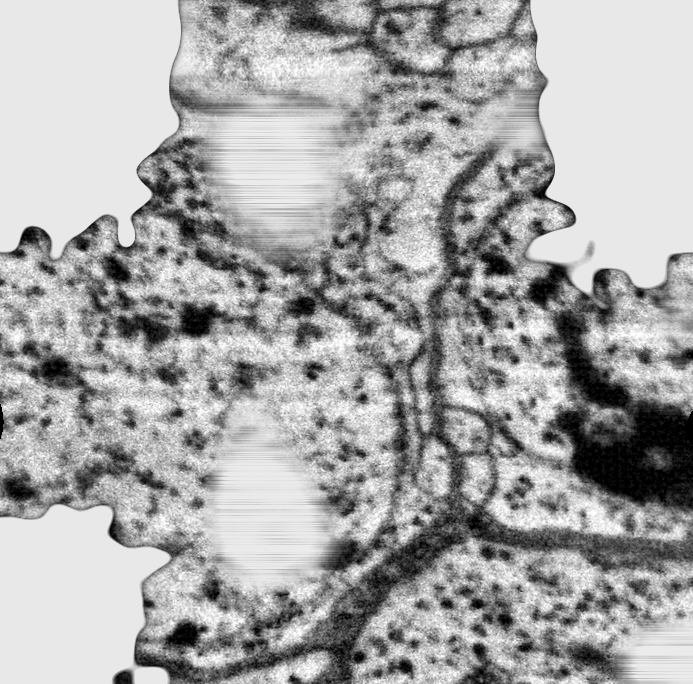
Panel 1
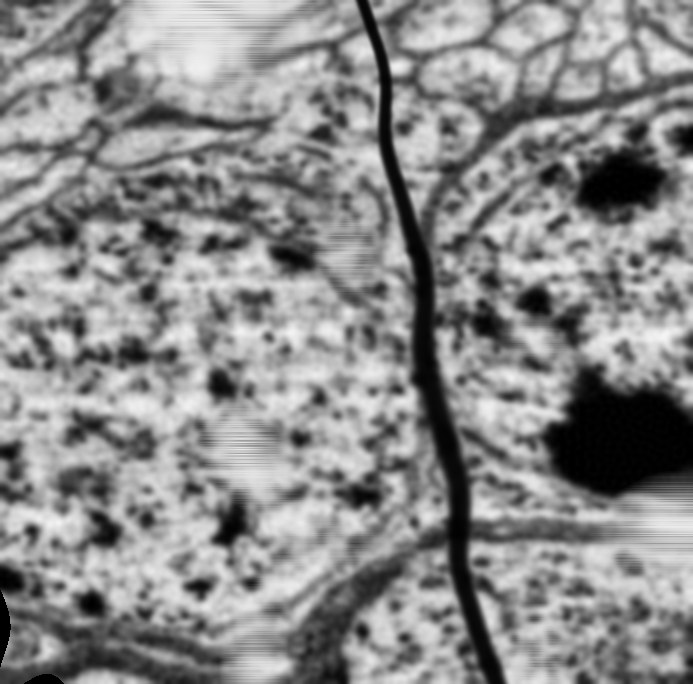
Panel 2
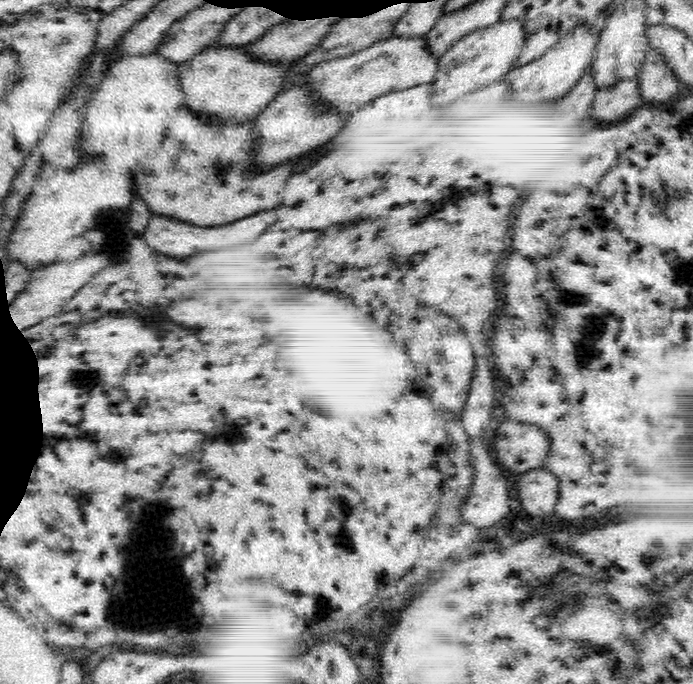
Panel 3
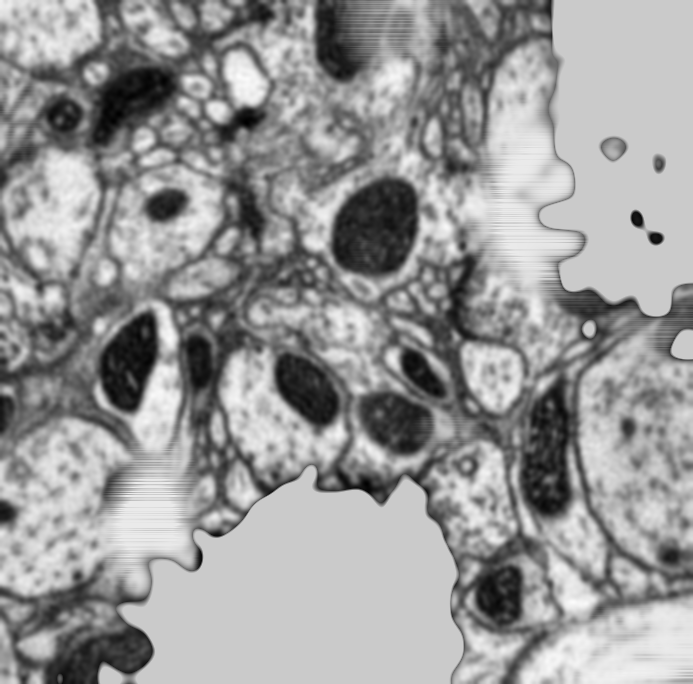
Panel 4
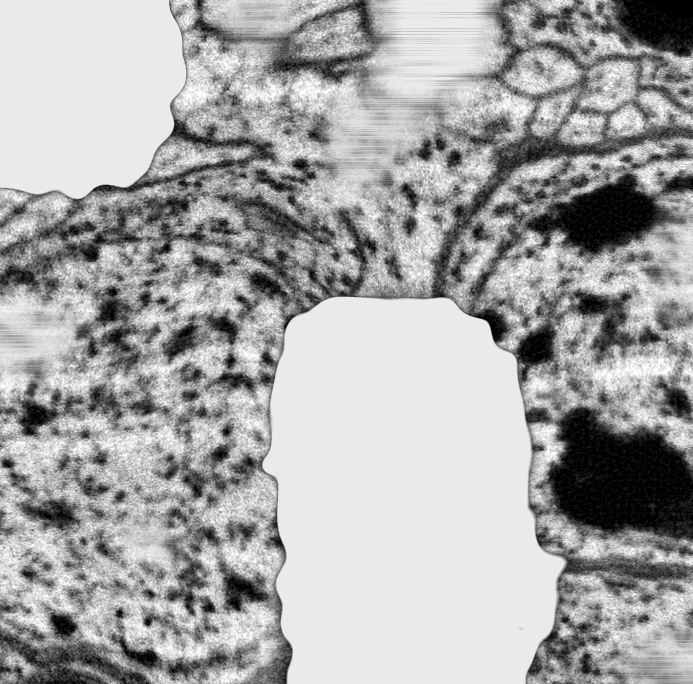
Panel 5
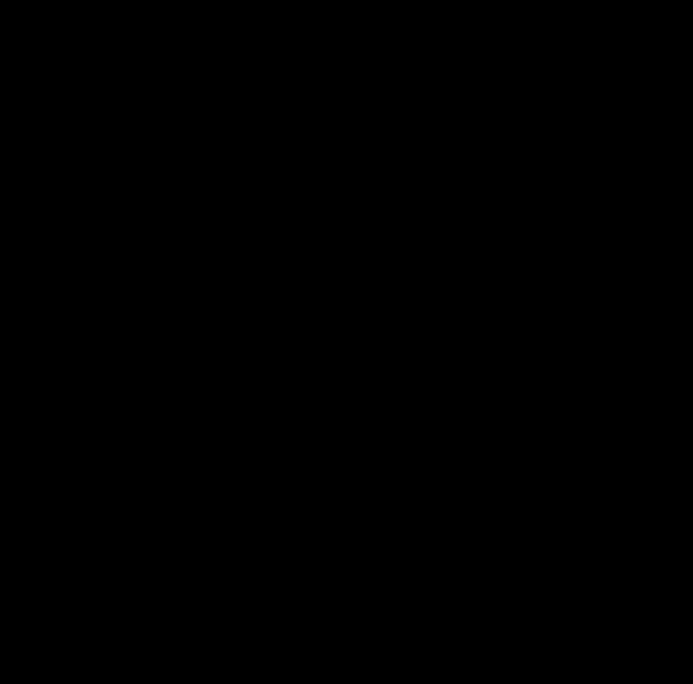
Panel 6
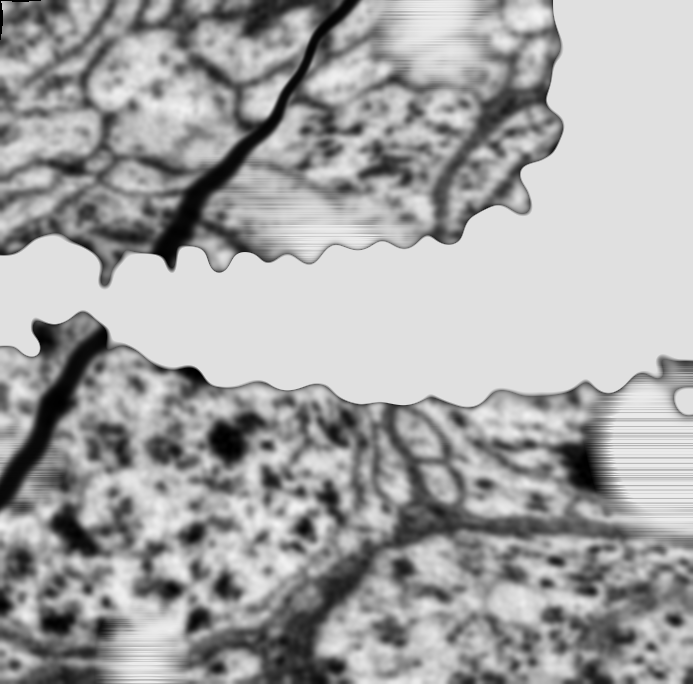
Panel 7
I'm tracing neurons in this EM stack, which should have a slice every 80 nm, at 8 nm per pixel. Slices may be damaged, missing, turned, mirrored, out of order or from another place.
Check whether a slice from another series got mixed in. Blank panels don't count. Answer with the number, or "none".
4

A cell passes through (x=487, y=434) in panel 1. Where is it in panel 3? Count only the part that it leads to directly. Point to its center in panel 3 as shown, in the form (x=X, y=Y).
(x=520, y=447)

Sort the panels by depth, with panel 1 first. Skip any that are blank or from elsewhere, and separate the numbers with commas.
1, 5, 2, 7, 3

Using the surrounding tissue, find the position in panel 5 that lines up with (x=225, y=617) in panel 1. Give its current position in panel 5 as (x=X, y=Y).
(x=180, y=650)

